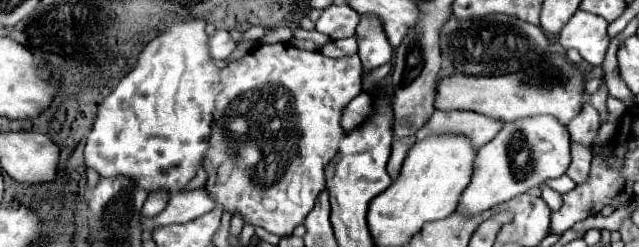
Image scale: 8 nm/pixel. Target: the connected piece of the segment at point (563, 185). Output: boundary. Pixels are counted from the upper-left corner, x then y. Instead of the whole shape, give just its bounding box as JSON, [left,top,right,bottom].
[547,176,575,194]

